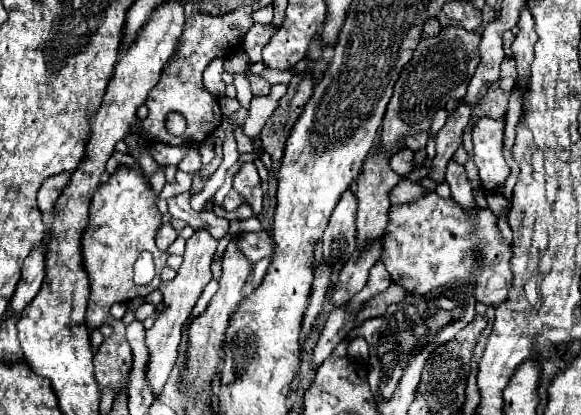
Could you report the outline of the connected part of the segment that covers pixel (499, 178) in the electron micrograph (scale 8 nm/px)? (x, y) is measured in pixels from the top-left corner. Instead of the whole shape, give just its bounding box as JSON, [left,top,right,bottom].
[473,118,511,190]

